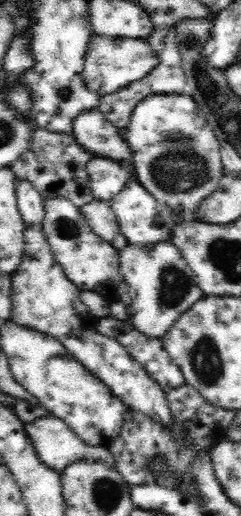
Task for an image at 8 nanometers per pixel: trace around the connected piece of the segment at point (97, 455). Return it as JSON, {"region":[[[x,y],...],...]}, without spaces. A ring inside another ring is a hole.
{"region":[[[51,415],[41,417],[26,423],[25,430],[27,430],[27,436],[31,438],[31,444],[33,444],[35,452],[37,452],[37,456],[49,468],[53,468],[53,470],[57,470],[59,473],[75,460],[97,460],[97,462],[103,462],[117,470],[114,465],[114,457],[108,448],[87,445],[83,440],[79,439],[79,436],[62,419]]]}

